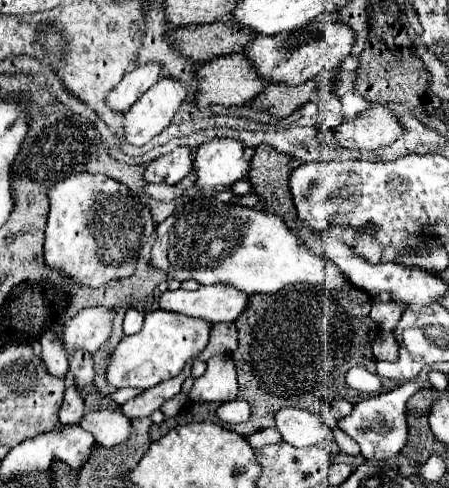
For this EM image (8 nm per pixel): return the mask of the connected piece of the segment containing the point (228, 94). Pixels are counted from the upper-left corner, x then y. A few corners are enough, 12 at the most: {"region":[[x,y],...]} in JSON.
{"region":[[247,55],[199,67],[195,101],[251,103],[269,83]]}

